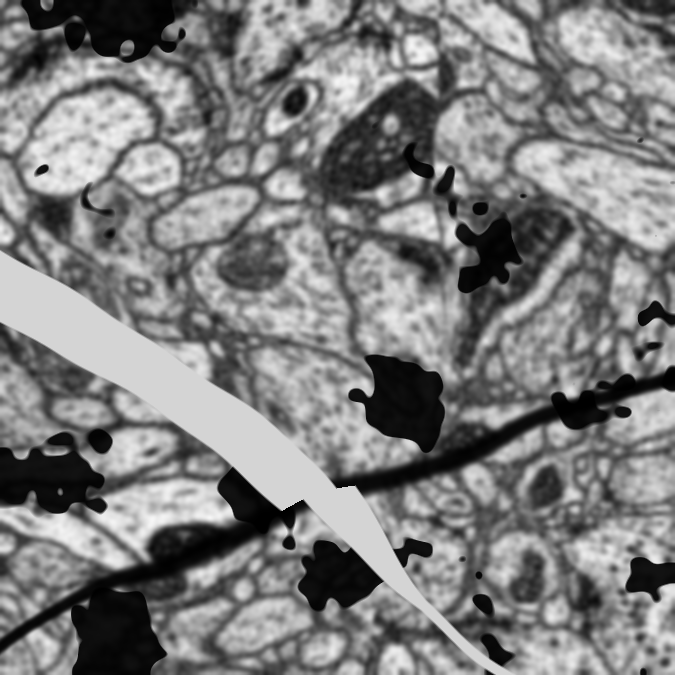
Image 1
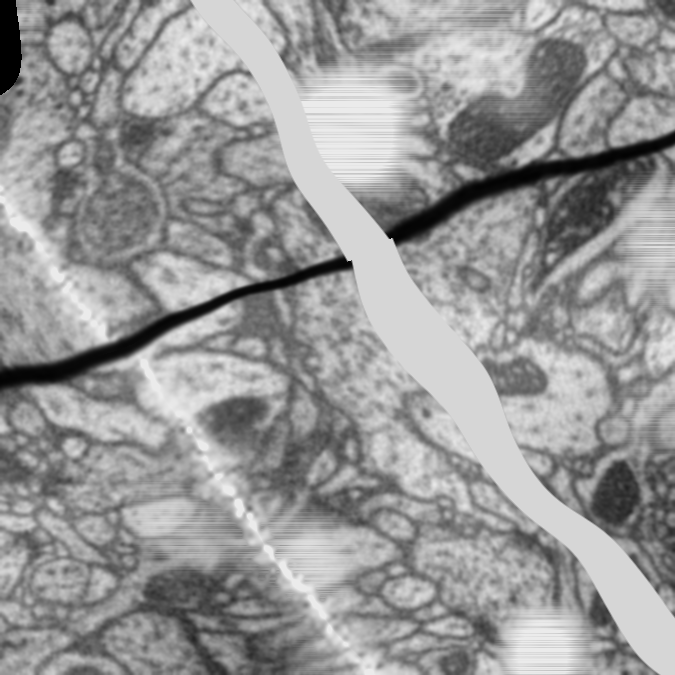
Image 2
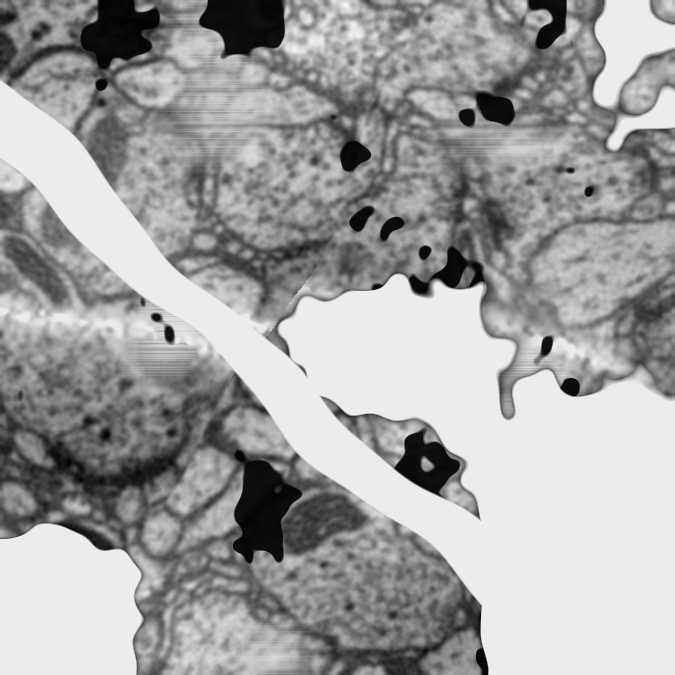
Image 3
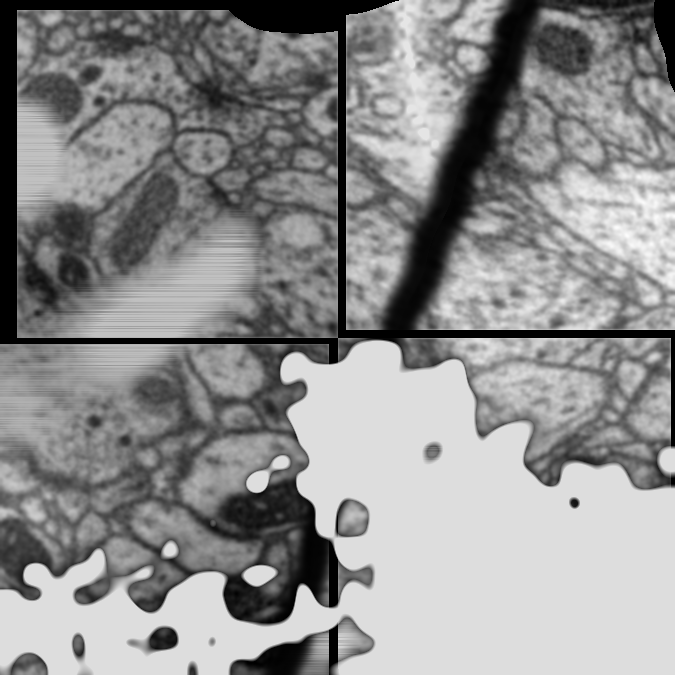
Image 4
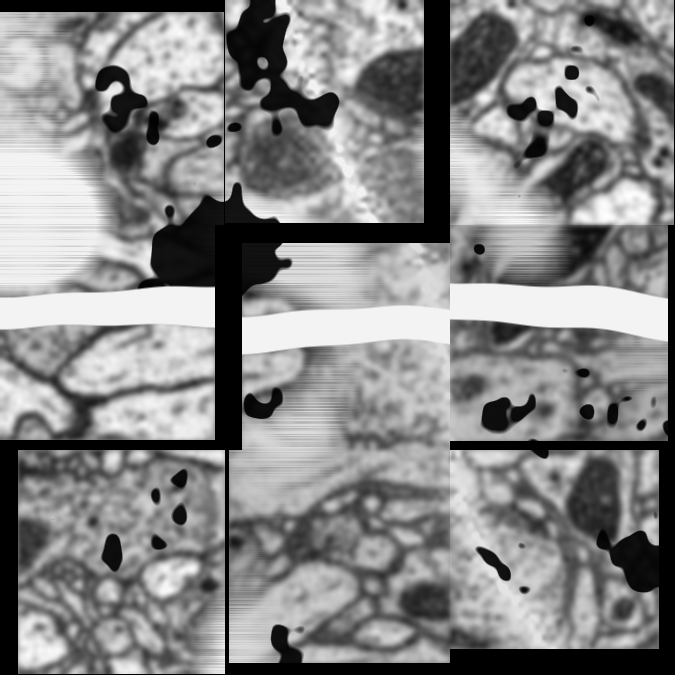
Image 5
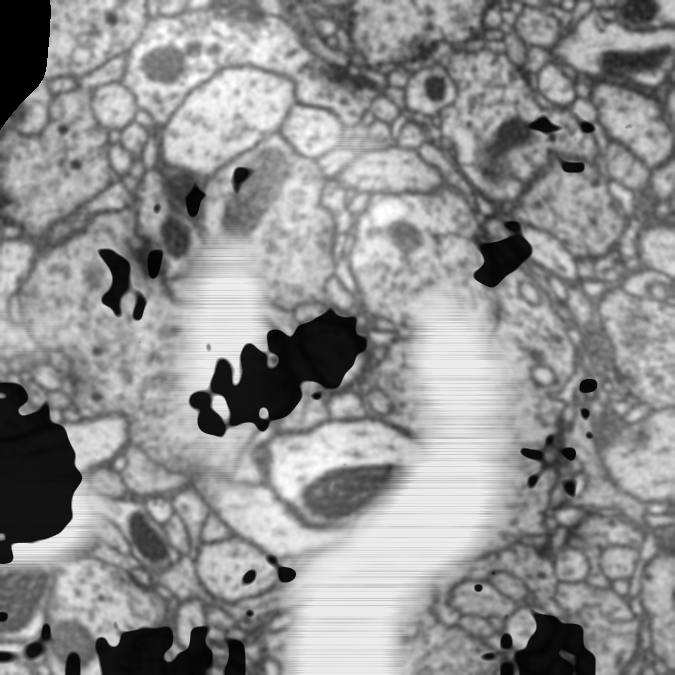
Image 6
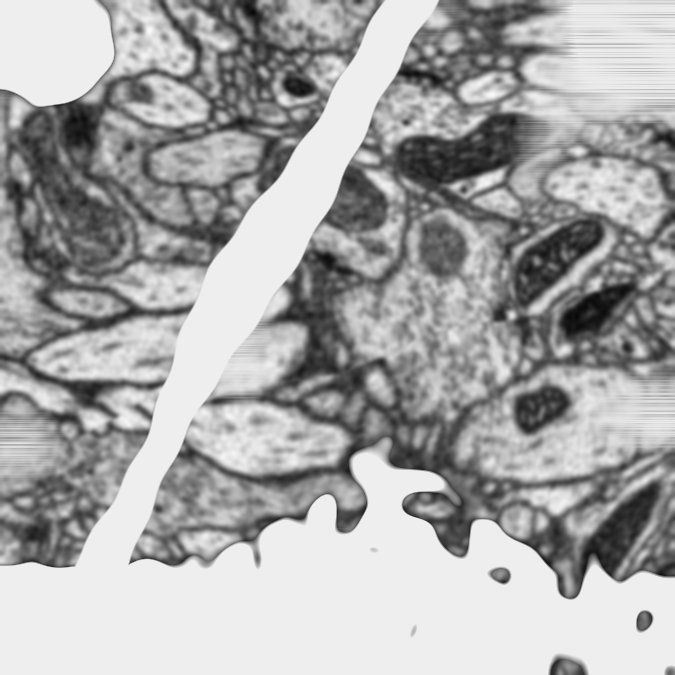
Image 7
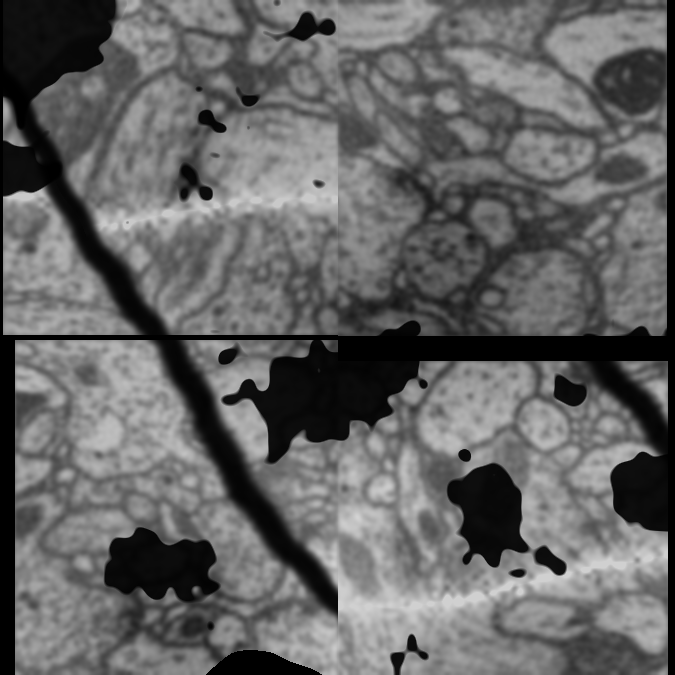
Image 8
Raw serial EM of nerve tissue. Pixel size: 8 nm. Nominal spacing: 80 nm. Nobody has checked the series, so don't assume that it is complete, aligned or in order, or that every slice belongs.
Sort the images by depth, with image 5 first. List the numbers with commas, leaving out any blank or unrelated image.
5, 7, 2, 1, 8, 6, 4, 3

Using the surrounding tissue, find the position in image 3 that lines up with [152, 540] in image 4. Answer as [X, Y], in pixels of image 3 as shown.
[215, 442]

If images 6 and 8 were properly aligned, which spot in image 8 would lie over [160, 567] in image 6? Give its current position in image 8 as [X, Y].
[454, 163]

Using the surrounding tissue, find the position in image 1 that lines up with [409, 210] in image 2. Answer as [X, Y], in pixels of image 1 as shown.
[269, 264]

